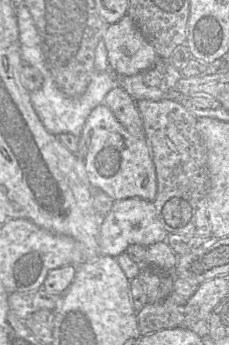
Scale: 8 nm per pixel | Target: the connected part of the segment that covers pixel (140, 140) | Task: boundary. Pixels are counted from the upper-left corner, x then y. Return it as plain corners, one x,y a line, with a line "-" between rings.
106,104
96,106
88,115
78,137
78,152
92,187
107,193
113,200
139,197
153,201
157,192
156,169
145,135
130,134

